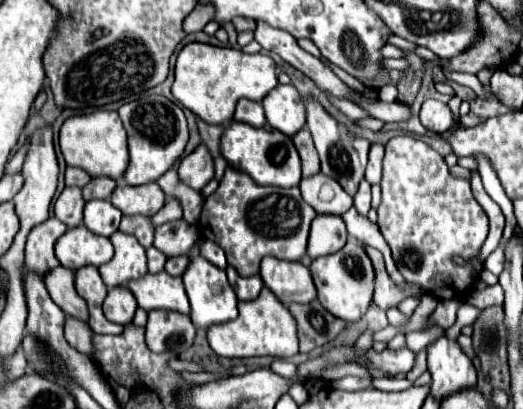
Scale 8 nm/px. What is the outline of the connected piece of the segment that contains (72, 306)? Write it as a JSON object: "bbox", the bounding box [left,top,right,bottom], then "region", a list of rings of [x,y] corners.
{"bbox":[45,267,89,323],"region":[[[57,267],[57,271],[51,271],[49,275],[45,275],[45,285],[47,285],[51,299],[61,307],[61,311],[65,315],[87,323],[87,319],[89,319],[87,303],[75,291],[73,271],[69,271],[65,267]]]}

